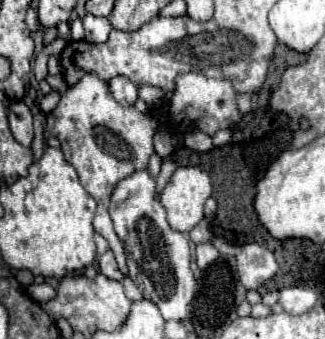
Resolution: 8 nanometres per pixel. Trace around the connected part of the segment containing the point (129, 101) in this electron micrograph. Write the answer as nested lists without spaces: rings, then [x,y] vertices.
[[[116,76],[108,84],[110,84],[110,92],[112,92],[114,100],[118,100],[118,104],[134,106],[134,102],[138,98],[138,88],[126,76]]]

